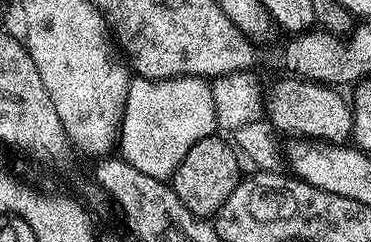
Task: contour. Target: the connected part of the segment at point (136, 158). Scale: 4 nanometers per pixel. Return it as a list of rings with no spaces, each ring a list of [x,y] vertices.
[[[133,77],[128,83],[124,122],[120,125],[119,157],[134,164],[138,172],[165,180],[186,160],[186,152],[198,140],[217,133],[214,96],[211,85],[203,78]]]

